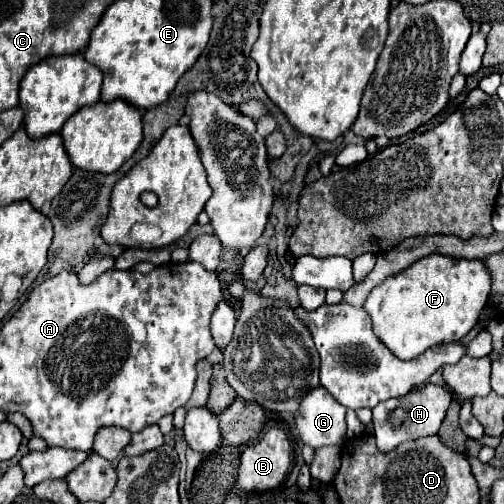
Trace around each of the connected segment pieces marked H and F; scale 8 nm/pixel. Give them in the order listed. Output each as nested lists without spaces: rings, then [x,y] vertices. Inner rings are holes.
[[[427,383],[425,387],[407,393],[407,397],[403,397],[403,399],[381,401],[373,409],[373,427],[375,427],[373,435],[377,439],[377,447],[381,451],[391,451],[403,441],[419,439],[419,437],[427,437],[427,435],[437,435],[441,421],[445,419],[445,411],[449,409],[451,399],[453,399],[451,391]]]
[[[429,255],[415,261],[405,271],[387,277],[381,285],[373,287],[365,299],[365,309],[371,315],[373,331],[399,359],[415,359],[425,349],[463,339],[479,321],[483,307],[491,293],[491,275],[479,259],[453,259],[447,255]]]

